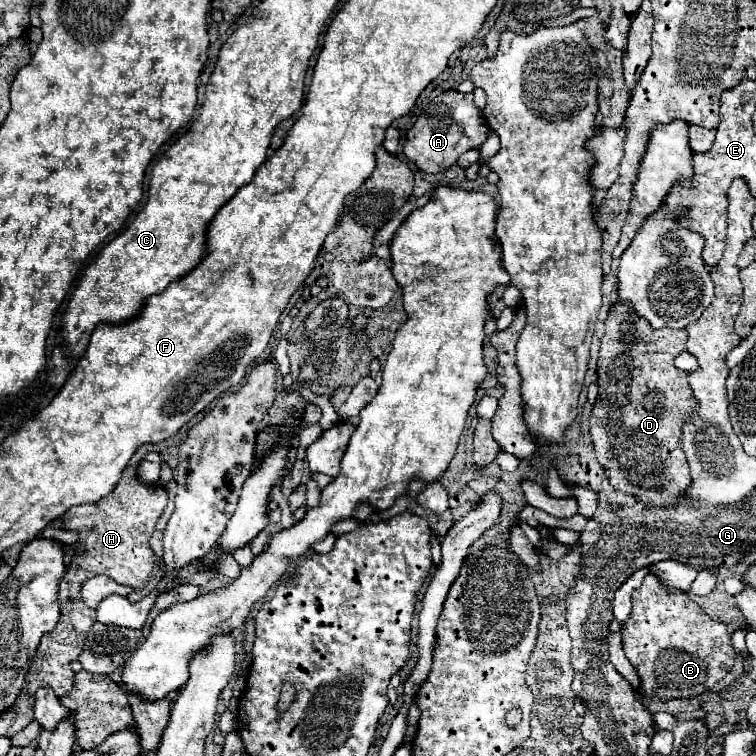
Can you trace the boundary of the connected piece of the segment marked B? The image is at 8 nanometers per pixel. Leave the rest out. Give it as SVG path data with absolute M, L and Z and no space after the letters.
M648 574L640 588L632 592L632 612L622 626L622 646L626 658L638 670L642 684L640 694L650 702L668 702L676 698L692 698L714 688L734 666L736 652L730 642L736 630L748 630L740 622L716 622L684 592L668 592L652 574Z

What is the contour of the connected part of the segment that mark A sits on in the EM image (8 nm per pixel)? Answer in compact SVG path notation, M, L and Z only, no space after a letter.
M448 90L436 96L420 114L416 124L408 130L404 142L404 154L420 170L428 174L436 174L440 170L454 166L462 152L480 148L488 136L490 136L490 128L484 122L482 110L476 108L474 104L474 94L460 94L456 90Z

